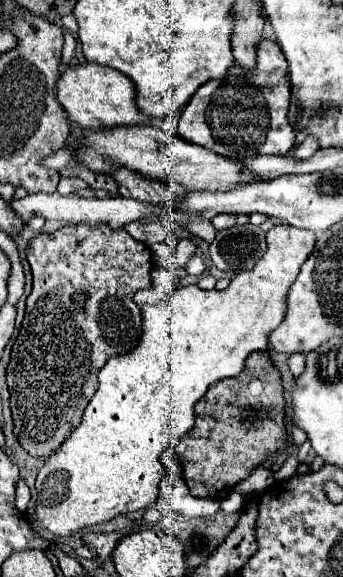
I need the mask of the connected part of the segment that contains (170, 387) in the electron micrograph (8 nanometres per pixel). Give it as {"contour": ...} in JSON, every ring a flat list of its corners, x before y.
{"contour":[[278,224,274,226,268,234,266,234,266,242,268,242,268,250,266,254,262,256,262,260,250,270,250,272,240,272,236,278,232,278,230,286,226,290,200,290,196,284,194,286,180,286,176,290,176,294,166,300,164,304,160,306,142,306,142,316,144,316,144,332,142,332,142,338,140,338,140,344,130,352,130,354,124,354,124,356,116,356,116,358,110,358,110,362,106,362,106,366,100,370,98,378,100,378,100,386,94,394,94,398,90,400,90,404,86,406,84,410,84,420,80,422,80,426,66,438,66,442,62,444,62,448,50,456,46,460,46,464,40,468,38,472,38,478,36,478,36,492,38,492,38,498,36,498,36,504,34,504,34,510,36,510,36,518,38,522,42,524,42,528,46,528,48,532,52,532,54,536,72,536,76,534,78,530,82,528,88,528,88,526,94,526,94,524,100,524,100,522,106,522,106,520,112,520,120,514,126,514,126,512,134,512,134,510,140,510,140,508,146,508,150,506,156,498,158,498,158,484,162,480,162,474,164,474,164,468,162,468,162,462,160,462,160,454,162,450,178,436,184,436,192,430,194,426,194,406,196,402,206,394,208,386,212,382,218,382,222,378,230,378,230,376,238,376,244,368,244,360,248,354,252,352,262,352,268,348,268,334,282,322,284,314,286,314,286,294,294,282,294,278,298,276,300,272,300,266,304,264,304,260,310,256,310,252,314,250,314,232,310,230,302,230,302,228,292,228,292,226,286,226,286,224]]}

